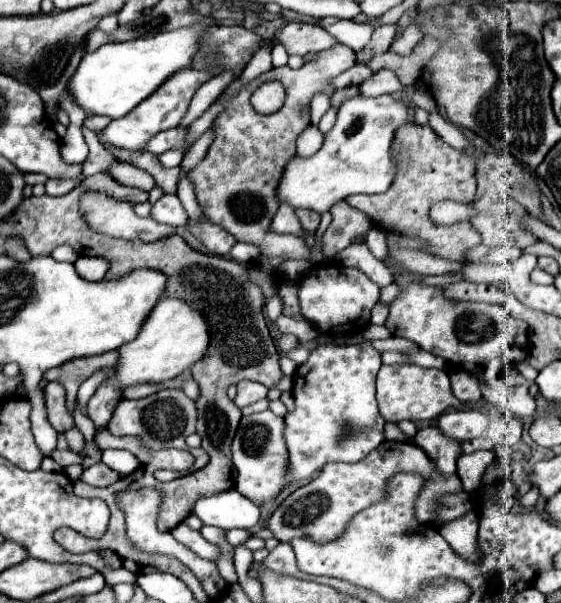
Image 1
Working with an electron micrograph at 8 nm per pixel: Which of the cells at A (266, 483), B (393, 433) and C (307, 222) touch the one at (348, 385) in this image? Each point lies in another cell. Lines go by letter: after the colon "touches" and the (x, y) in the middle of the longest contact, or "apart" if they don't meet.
A: touches (287, 450)
B: touches (383, 431)
C: apart

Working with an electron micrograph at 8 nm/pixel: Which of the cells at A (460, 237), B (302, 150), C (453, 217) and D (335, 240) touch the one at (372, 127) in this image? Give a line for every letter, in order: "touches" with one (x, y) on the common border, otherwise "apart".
A: touches (396, 168)
B: touches (312, 154)
C: apart
D: touches (336, 202)

